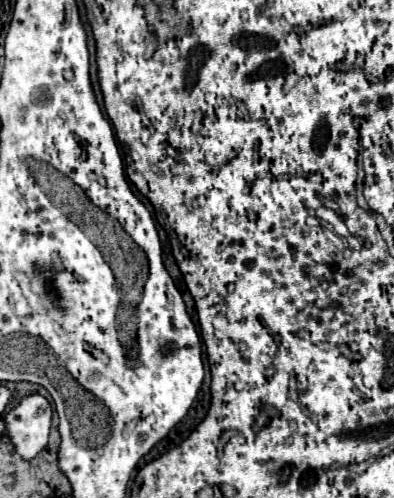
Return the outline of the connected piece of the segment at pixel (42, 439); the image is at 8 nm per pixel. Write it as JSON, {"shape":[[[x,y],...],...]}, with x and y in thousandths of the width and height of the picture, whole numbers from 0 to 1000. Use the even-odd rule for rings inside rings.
{"shape":[[[76,791],[56,799],[15,831],[15,867],[41,908],[61,924],[81,924],[122,892],[132,819],[122,803],[102,791]]]}

